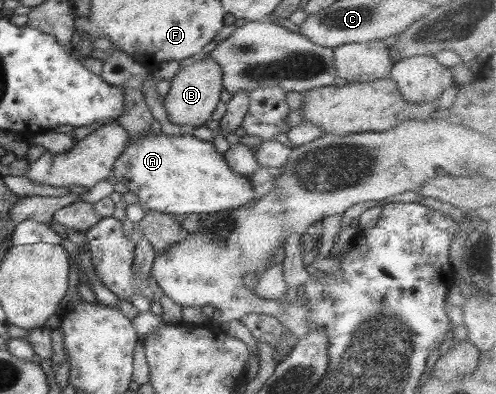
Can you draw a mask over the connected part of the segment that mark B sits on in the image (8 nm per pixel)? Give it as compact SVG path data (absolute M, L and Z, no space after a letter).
M203 55L202 59L177 70L177 73L169 80L170 88L162 99L167 119L175 126L181 126L189 130L205 126L210 120L211 112L215 105L219 103L221 85L221 69L209 58L209 55Z

